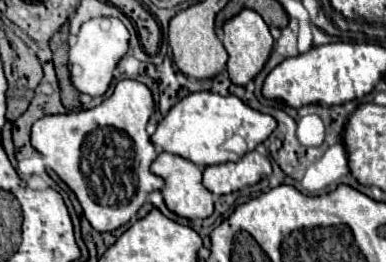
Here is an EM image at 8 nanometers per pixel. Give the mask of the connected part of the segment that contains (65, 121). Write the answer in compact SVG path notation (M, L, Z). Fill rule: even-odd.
M124 79L116 85L114 93L108 99L104 99L98 107L72 111L66 115L46 115L38 119L38 123L34 123L32 127L32 147L48 159L56 175L74 191L84 209L86 219L100 233L114 231L126 225L144 205L148 193L164 187L164 179L156 177L150 171L150 163L156 159L154 145L150 141L150 135L146 133L146 125L152 111L154 99L150 89L138 81Z

